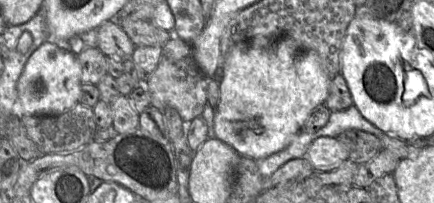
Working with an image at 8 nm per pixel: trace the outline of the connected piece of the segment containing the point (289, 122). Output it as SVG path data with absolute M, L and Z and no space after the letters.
M281 37L271 44L242 42L224 57L220 79L220 101L215 108L215 137L231 146L240 156L254 160L268 157L288 146L302 130L311 112L324 104L329 94L331 77L325 71L319 55L302 50L289 37Z

